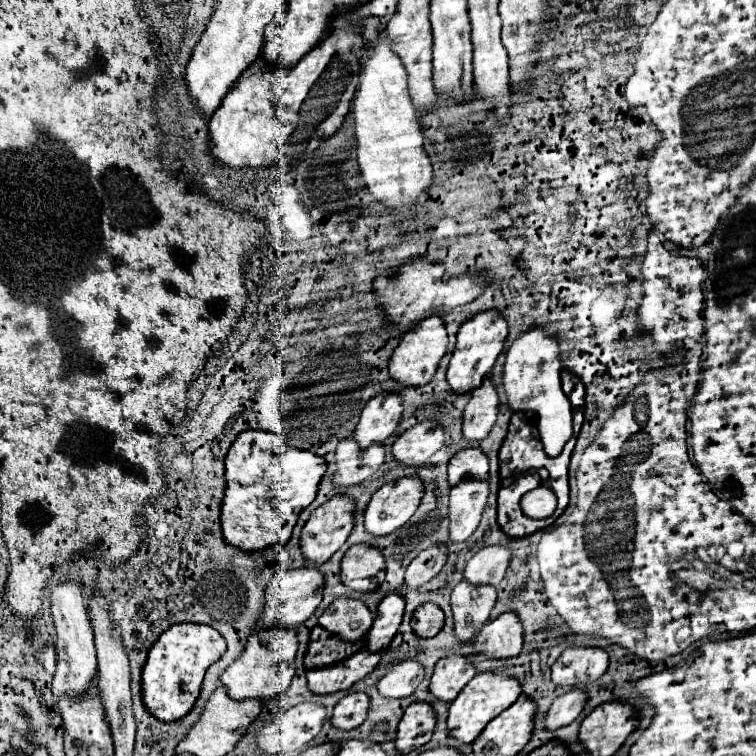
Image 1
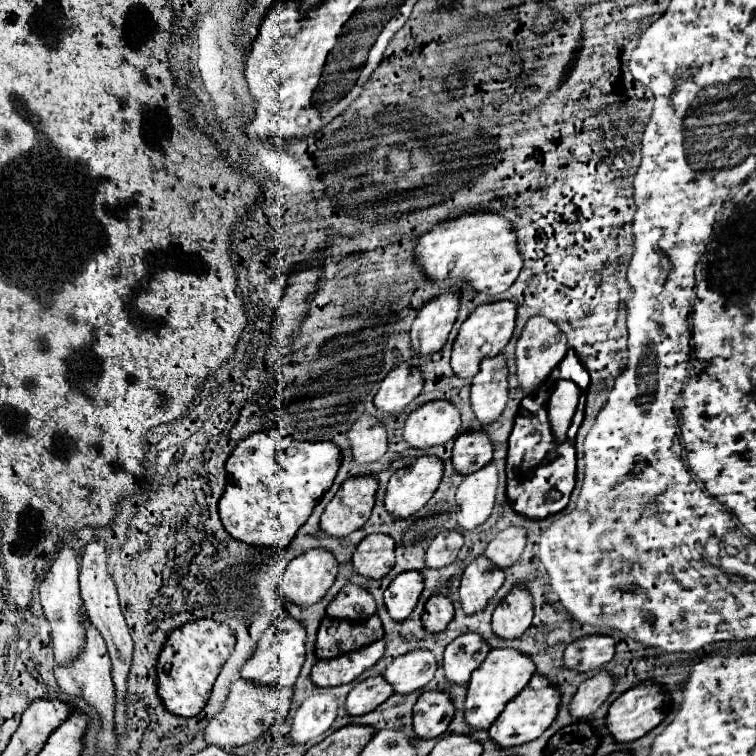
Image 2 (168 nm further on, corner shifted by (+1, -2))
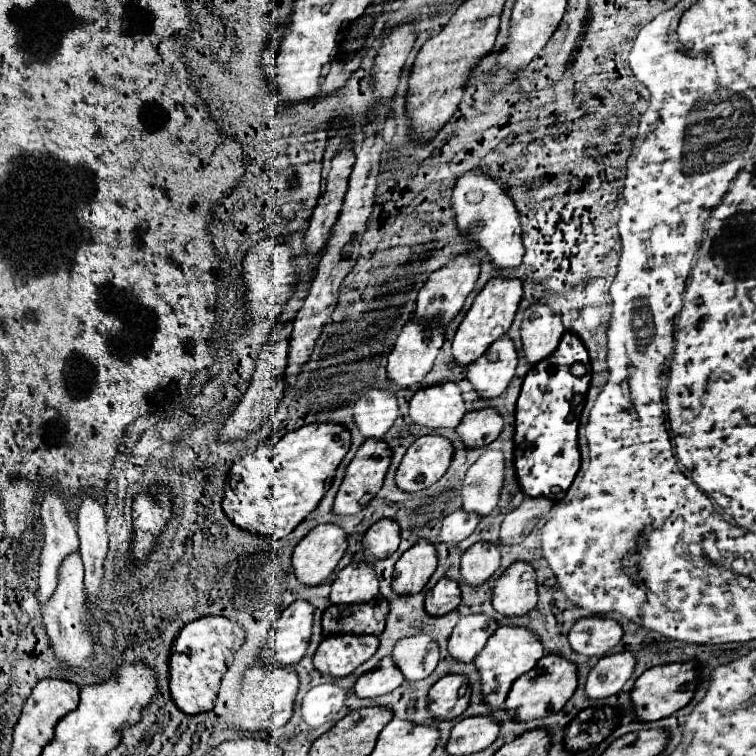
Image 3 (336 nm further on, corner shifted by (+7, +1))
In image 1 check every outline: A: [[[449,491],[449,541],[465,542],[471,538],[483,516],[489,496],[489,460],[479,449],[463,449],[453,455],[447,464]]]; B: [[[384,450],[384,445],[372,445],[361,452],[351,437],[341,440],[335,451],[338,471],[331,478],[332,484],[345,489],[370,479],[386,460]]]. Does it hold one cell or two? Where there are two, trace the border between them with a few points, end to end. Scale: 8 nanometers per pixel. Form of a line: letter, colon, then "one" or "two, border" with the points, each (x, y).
A: two, border (488, 481), (465, 478), (451, 487)
B: one

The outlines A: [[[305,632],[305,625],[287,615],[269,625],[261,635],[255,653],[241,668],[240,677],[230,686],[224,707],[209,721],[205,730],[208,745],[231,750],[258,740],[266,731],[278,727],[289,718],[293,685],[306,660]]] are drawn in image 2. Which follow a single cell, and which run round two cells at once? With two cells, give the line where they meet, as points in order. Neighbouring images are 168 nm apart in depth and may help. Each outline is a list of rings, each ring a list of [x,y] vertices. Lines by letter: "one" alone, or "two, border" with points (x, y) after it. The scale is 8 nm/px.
A: two, border (240, 677), (251, 679), (257, 683), (292, 686)

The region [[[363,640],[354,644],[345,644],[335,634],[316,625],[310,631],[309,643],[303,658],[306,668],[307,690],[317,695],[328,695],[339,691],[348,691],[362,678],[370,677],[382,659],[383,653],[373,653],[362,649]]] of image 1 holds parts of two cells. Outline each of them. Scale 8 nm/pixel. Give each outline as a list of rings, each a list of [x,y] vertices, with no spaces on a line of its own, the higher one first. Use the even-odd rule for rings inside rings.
[[[316,625],[310,631],[309,643],[303,658],[306,671],[338,664],[362,649],[363,640],[345,644],[335,634]]]
[[[361,649],[338,664],[307,671],[307,690],[317,695],[348,691],[362,678],[370,677],[382,654]]]

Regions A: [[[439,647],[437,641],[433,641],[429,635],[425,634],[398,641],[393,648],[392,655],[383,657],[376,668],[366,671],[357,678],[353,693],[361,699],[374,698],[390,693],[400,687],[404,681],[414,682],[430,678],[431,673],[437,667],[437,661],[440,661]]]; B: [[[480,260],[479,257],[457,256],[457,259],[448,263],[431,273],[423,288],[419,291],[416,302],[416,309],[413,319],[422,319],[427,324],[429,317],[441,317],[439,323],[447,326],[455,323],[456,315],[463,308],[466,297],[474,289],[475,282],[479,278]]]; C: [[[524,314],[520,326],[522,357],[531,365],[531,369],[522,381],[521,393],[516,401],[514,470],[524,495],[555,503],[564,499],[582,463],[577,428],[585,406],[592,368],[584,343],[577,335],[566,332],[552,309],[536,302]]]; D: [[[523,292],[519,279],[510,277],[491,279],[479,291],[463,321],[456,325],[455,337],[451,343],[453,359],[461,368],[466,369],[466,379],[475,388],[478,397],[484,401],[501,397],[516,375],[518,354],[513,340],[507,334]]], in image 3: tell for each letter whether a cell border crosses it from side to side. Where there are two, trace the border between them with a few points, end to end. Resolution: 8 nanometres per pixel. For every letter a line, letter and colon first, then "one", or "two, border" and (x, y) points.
A: two, border (389, 656), (398, 668), (405, 680)
B: one
C: two, border (566, 332), (552, 352), (531, 366)
D: two, border (506, 335), (497, 338), (465, 368)

